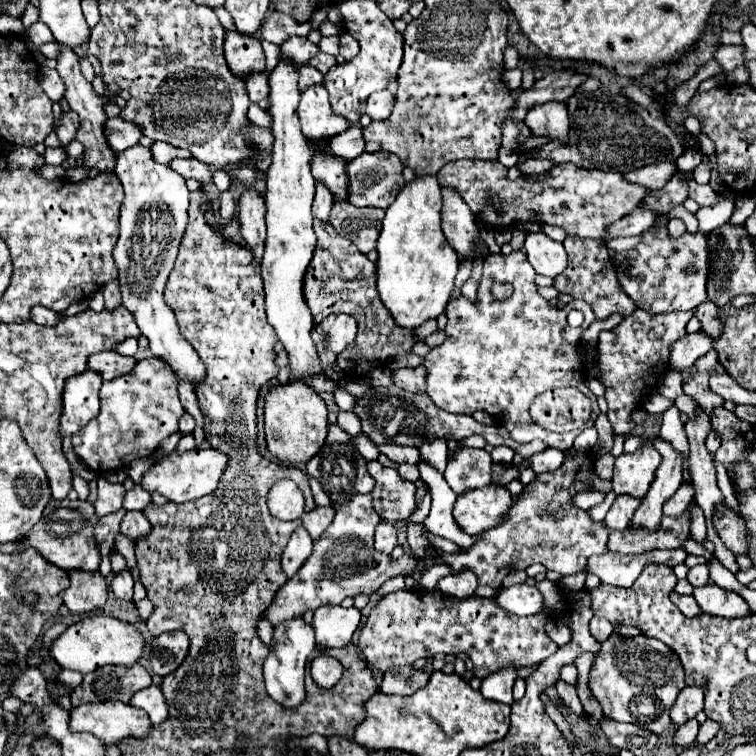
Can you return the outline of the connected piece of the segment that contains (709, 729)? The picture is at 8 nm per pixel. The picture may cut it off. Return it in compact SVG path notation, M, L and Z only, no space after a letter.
M706 720L706 722L700 726L700 732L698 732L696 744L698 744L698 746L704 746L708 740L712 740L712 738L716 736L718 730L720 730L718 722L714 722L714 720Z

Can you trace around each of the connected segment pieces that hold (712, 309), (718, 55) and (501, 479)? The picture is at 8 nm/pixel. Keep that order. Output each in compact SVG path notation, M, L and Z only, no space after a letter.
M704 302L696 308L696 316L701 322L701 328L708 330L708 334L719 337L723 330L723 323L718 320L718 304L714 302Z
M718 46L718 50L714 52L714 60L716 60L726 72L732 72L736 66L744 66L742 52L744 52L742 46Z
M494 462L494 482L492 484L500 484L500 486L506 486L510 484L512 480L520 478L520 472L518 472L518 466L516 462L510 462L510 464L504 464L504 462Z

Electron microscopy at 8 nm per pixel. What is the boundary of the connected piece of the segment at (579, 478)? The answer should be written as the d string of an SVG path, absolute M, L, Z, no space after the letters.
M596 428L582 430L574 442L578 458L570 458L570 452L566 452L566 462L558 470L538 474L536 482L528 484L516 498L506 520L500 526L484 532L482 540L472 548L464 548L460 554L442 552L440 556L428 556L422 558L420 564L424 564L424 568L430 568L434 562L442 562L452 570L472 570L478 576L480 584L488 584L492 588L498 588L510 570L526 570L534 562L544 564L548 570L560 574L584 572L588 558L592 554L604 554L608 542L608 530L604 524L590 520L586 510L572 506L572 496L584 492L588 484L598 492L610 492L610 482L600 480L594 474L592 462L588 460L590 448L596 444L596 440Z

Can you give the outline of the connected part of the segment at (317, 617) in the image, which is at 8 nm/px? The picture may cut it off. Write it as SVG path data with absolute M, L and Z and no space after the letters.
M318 608L314 612L314 630L316 630L316 646L320 650L326 648L342 648L350 644L352 634L360 624L358 608Z

